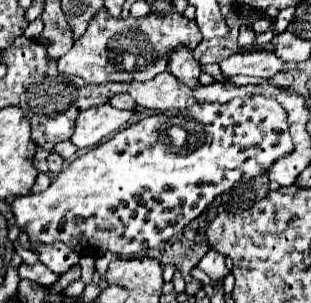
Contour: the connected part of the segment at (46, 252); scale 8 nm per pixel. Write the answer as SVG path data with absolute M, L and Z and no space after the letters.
M32 243L32 249L38 251L40 263L50 267L56 275L64 275L80 261L80 255L72 251L70 247L66 247L64 243L54 243L54 245L34 245Z

